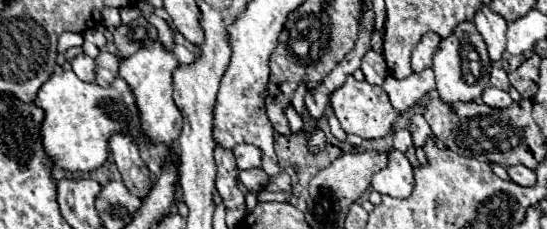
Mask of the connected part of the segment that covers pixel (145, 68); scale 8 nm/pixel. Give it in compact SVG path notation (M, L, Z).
M154 42L154 46L144 46L136 54L124 58L120 62L120 76L130 84L136 104L140 110L142 130L148 136L148 144L164 142L172 144L182 130L182 114L178 106L172 100L172 72L178 68L178 60L172 50L166 50L160 42Z

